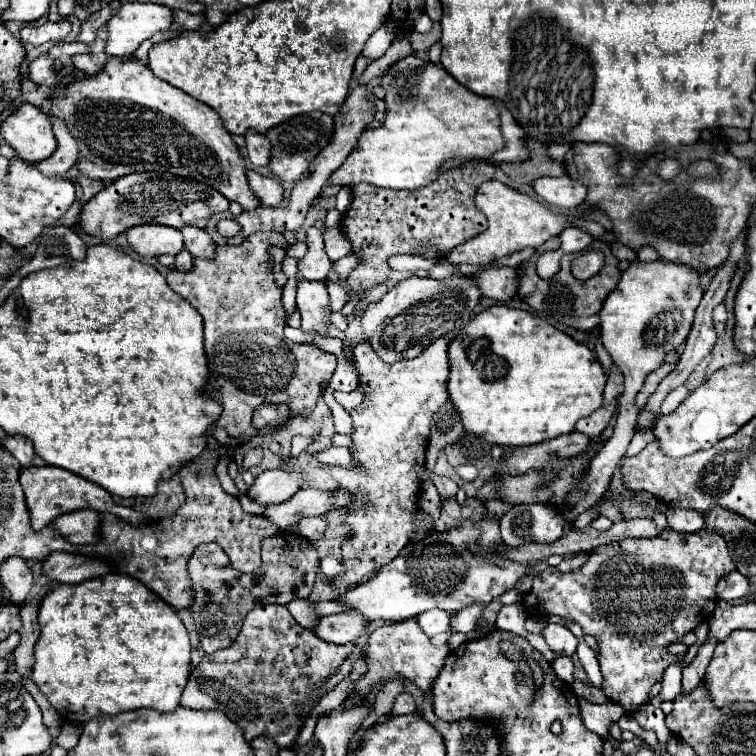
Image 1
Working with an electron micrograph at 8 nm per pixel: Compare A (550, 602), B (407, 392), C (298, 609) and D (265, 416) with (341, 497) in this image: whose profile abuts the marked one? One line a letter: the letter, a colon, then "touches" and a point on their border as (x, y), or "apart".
A: apart
B: touches (348, 491)
C: apart
D: apart

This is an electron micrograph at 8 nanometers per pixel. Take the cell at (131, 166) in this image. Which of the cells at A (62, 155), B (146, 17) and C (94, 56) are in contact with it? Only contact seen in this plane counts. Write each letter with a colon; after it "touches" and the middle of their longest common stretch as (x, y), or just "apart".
A: touches (71, 137)
B: touches (120, 56)
C: touches (97, 71)

